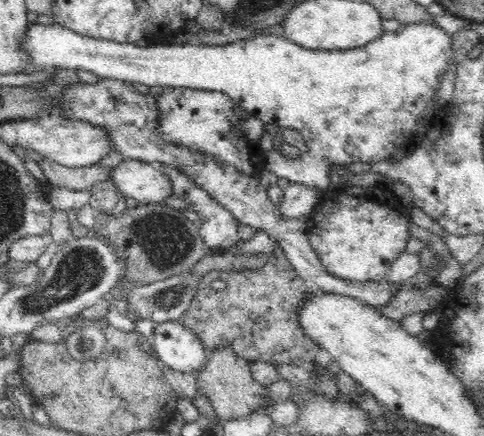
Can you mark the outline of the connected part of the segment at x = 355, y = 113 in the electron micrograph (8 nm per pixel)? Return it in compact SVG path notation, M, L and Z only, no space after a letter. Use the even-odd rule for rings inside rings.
M30 23L22 47L30 55L29 64L34 71L45 68L70 68L84 70L99 78L112 78L148 87L194 88L200 91L224 92L236 104L256 116L263 123L277 124L282 129L301 132L307 145L306 152L297 159L287 159L275 149L265 151L263 168L274 172L278 178L318 187L330 187L330 164L348 166L358 162L376 162L397 157L408 142L418 120L439 90L450 60L453 59L452 37L435 24L420 23L401 25L398 31L384 31L382 36L366 46L348 51L320 51L301 48L284 37L265 32L249 40L238 40L226 46L208 43L180 45L151 45L139 48L136 44L116 43L112 40L92 39L81 36L59 25L44 26Z

